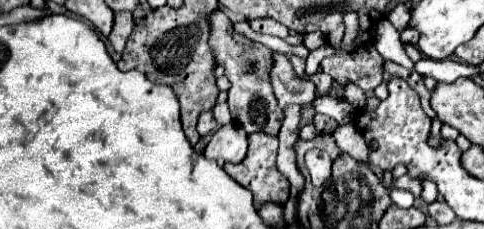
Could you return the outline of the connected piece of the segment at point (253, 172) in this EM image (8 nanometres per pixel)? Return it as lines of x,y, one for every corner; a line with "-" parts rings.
257,132
249,136
249,148
247,148
247,156
243,162
239,164
225,164
223,170
243,188
247,188
249,192
253,192
253,204
259,210
263,204
273,202
283,206
289,198
289,180
277,170
275,166
275,158
277,158
277,136
269,136
265,132

